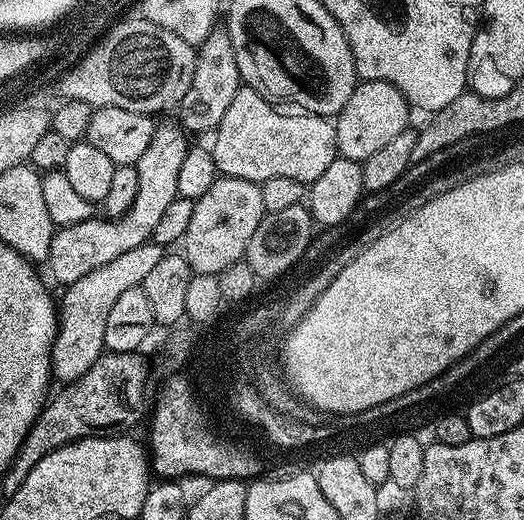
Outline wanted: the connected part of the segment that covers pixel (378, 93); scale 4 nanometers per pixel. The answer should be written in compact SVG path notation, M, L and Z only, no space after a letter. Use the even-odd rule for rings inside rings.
M366 79L358 82L357 87L351 93L351 98L347 105L335 117L335 126L337 128L337 154L343 159L355 159L363 161L371 157L371 153L379 153L383 145L387 145L394 137L399 137L410 126L409 111L411 104L403 97L403 93L387 81L375 81Z

